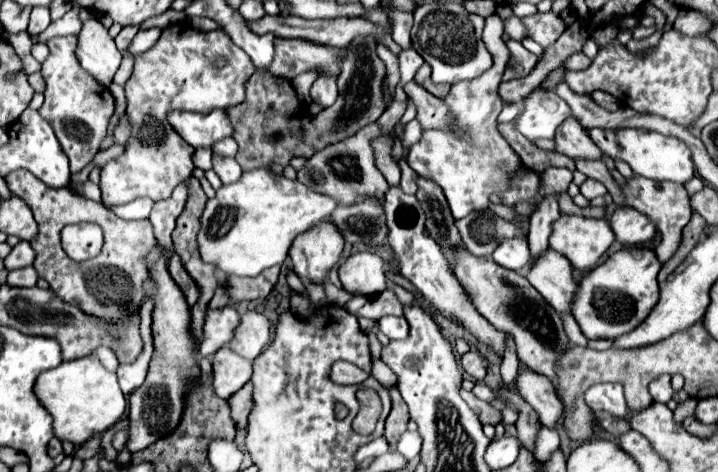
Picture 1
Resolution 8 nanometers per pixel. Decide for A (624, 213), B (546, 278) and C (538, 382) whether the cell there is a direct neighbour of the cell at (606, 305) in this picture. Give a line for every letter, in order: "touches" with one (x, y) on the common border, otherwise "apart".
A: touches (633, 246)
B: touches (574, 296)
C: apart

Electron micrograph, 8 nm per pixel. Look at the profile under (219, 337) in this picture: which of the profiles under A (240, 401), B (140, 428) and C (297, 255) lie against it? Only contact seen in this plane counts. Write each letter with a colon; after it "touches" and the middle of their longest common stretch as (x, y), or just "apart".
A: apart
B: touches (197, 350)
C: apart

